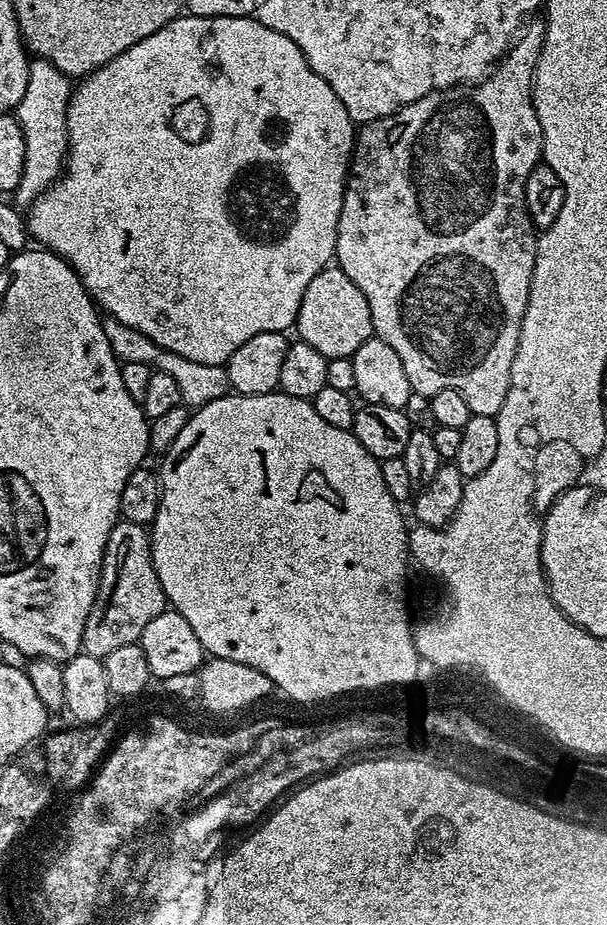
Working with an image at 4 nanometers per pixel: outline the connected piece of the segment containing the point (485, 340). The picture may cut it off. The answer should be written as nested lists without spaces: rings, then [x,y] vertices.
[[[537,18],[529,19],[527,23],[523,25],[522,31],[517,35],[512,47],[504,53],[504,57],[500,60],[500,63],[497,64],[483,80],[477,80],[474,84],[457,84],[454,88],[437,88],[430,94],[418,98],[418,102],[410,102],[386,118],[378,118],[369,124],[359,125],[356,142],[352,150],[352,163],[348,165],[348,179],[344,189],[344,197],[342,198],[342,214],[338,218],[338,238],[336,239],[336,255],[334,257],[335,263],[346,274],[346,278],[350,278],[350,282],[354,282],[354,286],[358,286],[358,290],[362,290],[362,294],[366,294],[366,302],[370,306],[373,333],[375,333],[382,342],[386,342],[386,346],[391,346],[391,348],[397,352],[398,358],[402,358],[402,367],[406,369],[406,378],[410,378],[412,390],[429,398],[434,394],[438,394],[438,390],[458,390],[458,394],[462,394],[462,398],[466,398],[466,406],[470,406],[470,410],[474,416],[496,417],[502,410],[502,402],[506,402],[508,383],[510,382],[510,370],[514,362],[514,354],[518,350],[520,327],[522,326],[524,311],[528,305],[530,282],[534,274],[538,232],[537,229],[533,228],[532,219],[529,218],[528,211],[526,210],[526,178],[530,178],[530,170],[534,170],[536,165],[541,163],[544,155],[542,126],[538,122],[538,114],[534,110],[534,102],[532,101],[532,76],[536,72],[536,63],[538,62],[540,51],[544,45],[544,20],[540,18],[538,18],[538,20],[536,19]]]

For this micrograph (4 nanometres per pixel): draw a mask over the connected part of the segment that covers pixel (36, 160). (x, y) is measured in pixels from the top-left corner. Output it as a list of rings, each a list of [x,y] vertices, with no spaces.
[[[36,58],[29,63],[26,94],[22,94],[22,102],[18,102],[14,110],[16,121],[22,126],[22,134],[26,138],[26,162],[22,166],[22,182],[18,182],[14,193],[17,205],[31,205],[64,171],[64,162],[68,159],[68,103],[72,100],[73,91],[74,84],[70,77],[50,62]]]

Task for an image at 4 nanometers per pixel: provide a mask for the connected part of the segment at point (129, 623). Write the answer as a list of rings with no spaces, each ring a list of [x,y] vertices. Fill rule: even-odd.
[[[121,519],[106,542],[98,594],[90,610],[90,618],[86,618],[86,630],[80,643],[83,655],[103,660],[110,650],[139,644],[142,630],[146,630],[146,625],[165,610],[162,582],[158,582],[152,561],[149,529],[143,524],[132,524]]]

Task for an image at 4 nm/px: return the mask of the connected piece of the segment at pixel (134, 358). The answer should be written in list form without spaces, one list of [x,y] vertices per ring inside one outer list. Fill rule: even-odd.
[[[105,315],[103,322],[106,330],[106,342],[110,342],[110,350],[114,350],[116,359],[121,364],[142,362],[142,366],[150,366],[155,371],[170,374],[170,378],[174,378],[178,382],[181,401],[189,409],[201,408],[218,398],[229,395],[230,385],[225,365],[190,362],[190,358],[182,358],[182,354],[162,350],[162,346],[150,342],[150,338],[146,338],[146,334],[138,334],[138,330],[130,330],[130,326],[122,326],[122,322],[118,322],[118,318],[113,316]]]

